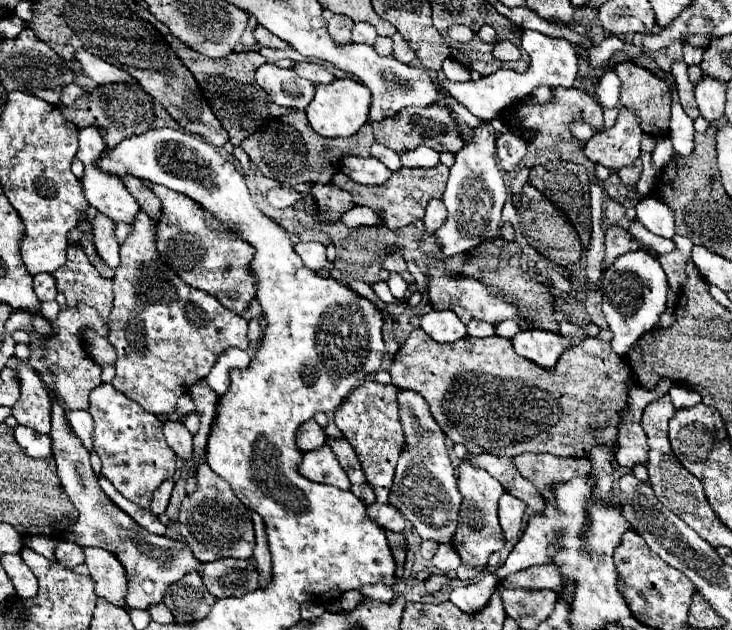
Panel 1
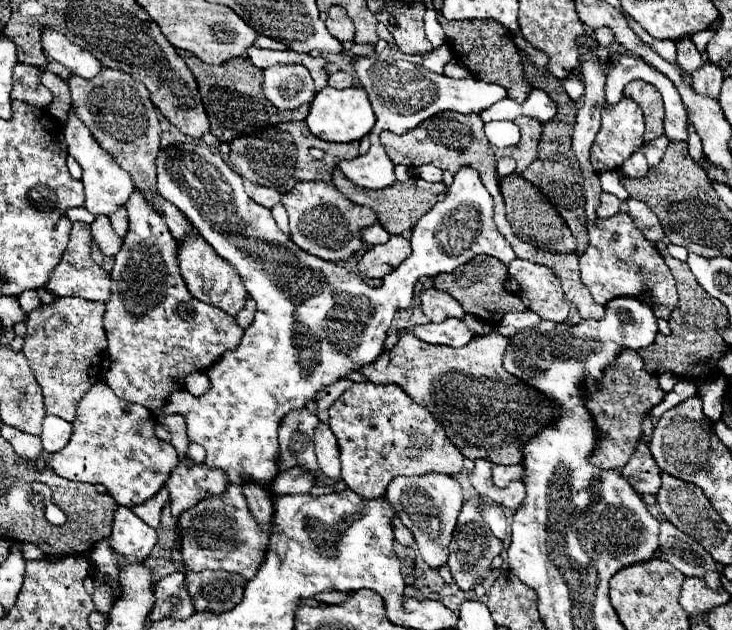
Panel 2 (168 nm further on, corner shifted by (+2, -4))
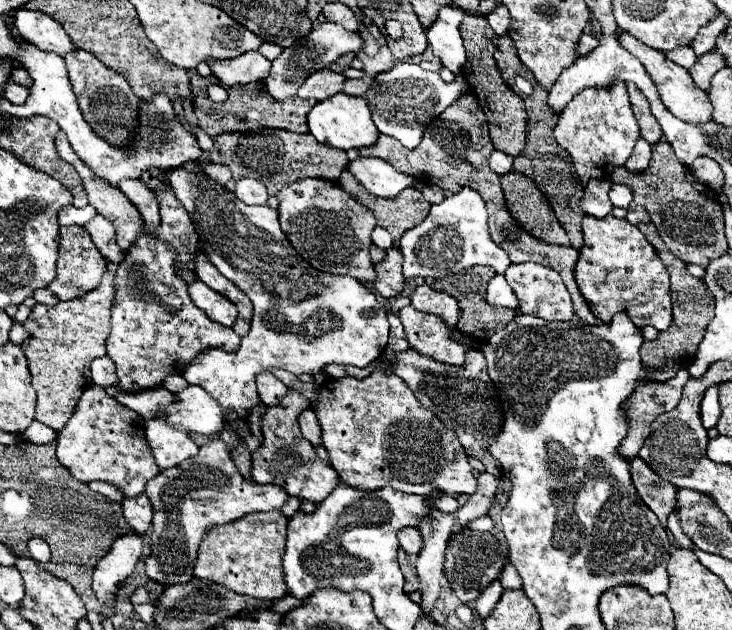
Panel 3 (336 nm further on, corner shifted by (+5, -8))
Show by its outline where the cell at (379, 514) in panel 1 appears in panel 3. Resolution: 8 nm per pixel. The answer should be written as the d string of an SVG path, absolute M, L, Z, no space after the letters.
M402 528L398 532L398 540L406 554L418 554L422 550L422 534L418 528Z

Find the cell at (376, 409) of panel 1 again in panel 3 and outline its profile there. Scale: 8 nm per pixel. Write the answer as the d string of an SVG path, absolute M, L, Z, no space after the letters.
M384 352L380 366L368 378L328 378L320 386L312 408L318 416L322 446L330 454L332 468L344 484L360 490L392 486L408 494L430 494L432 490L450 496L474 494L476 476L462 444L432 410L420 406L404 380L388 370L388 362L394 358L394 352Z

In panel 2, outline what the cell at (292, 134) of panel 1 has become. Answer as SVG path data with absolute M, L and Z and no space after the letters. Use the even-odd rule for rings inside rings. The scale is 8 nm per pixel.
M305 122L273 124L257 134L235 138L229 146L231 146L229 162L245 180L273 188L281 194L289 192L295 186L295 182L303 182L303 180L327 180L329 182L337 160L359 156L359 142L357 140L347 142L347 144L323 142L315 134L311 134L311 130L307 128ZM313 146L323 148L323 152L325 152L323 160L311 158L309 148L313 148Z

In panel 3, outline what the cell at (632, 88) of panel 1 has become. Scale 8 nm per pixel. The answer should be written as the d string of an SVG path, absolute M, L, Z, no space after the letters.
M626 84L628 86L628 94L630 94L630 104L632 104L632 110L634 110L634 116L638 120L638 126L640 126L640 134L642 138L648 142L648 144L656 144L662 136L662 128L660 124L656 122L656 118L652 116L650 108L648 108L648 100L646 96L636 88L636 84Z

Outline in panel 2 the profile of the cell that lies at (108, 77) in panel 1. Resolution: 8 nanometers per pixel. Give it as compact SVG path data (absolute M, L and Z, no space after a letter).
M45 30L41 42L43 42L47 56L61 62L71 74L77 74L83 78L95 78L103 68L91 52L81 50L79 46L69 42L65 36L61 36L59 32Z

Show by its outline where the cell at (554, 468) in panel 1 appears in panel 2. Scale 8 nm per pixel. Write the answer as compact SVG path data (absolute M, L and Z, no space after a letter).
M523 464L513 466L495 466L493 468L493 482L495 486L507 486L513 480L523 480Z

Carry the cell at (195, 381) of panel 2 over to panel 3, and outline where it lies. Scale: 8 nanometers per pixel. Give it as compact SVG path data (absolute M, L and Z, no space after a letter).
M188 386L178 394L178 402L168 406L166 422L184 434L212 436L222 430L224 412L200 386Z

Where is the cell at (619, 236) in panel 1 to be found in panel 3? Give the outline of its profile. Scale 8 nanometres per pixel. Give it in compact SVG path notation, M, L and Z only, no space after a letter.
M586 214L582 232L584 246L580 248L574 278L592 314L604 324L610 324L614 314L624 312L638 324L636 328L654 326L656 330L666 330L672 322L670 276L644 234L626 218L614 218L612 214L604 218Z

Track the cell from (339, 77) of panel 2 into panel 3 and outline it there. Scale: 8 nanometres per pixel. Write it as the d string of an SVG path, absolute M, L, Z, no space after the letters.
M346 80L344 84L344 92L352 94L352 96L364 96L368 92L370 84L366 80Z

